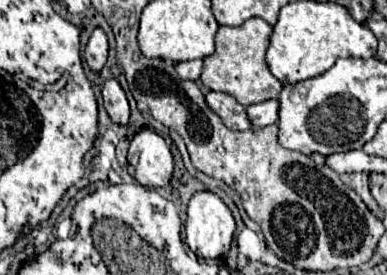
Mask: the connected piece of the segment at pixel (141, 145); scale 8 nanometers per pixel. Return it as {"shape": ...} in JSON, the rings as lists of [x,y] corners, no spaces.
{"shape":[[[146,129],[134,135],[128,149],[128,173],[144,187],[164,187],[172,179],[172,153],[166,141]]]}

